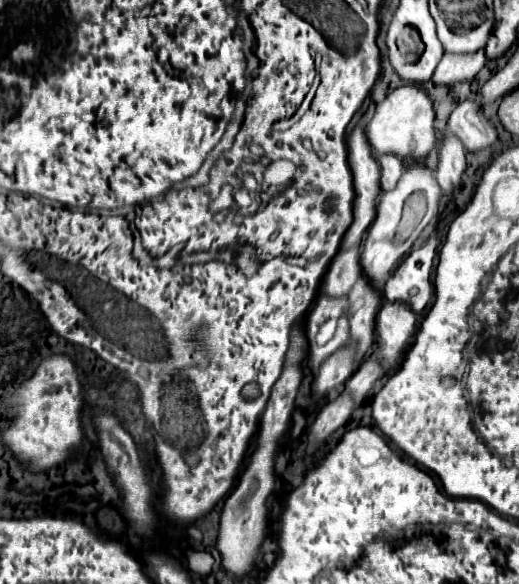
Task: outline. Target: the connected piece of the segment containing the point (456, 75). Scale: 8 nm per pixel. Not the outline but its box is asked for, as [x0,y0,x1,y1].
[432,49,486,85]

